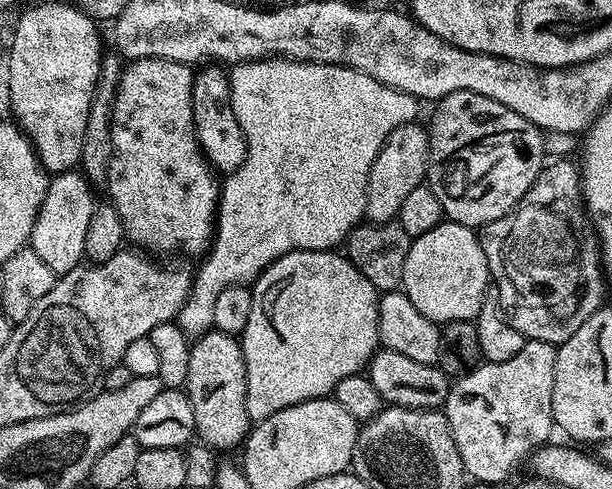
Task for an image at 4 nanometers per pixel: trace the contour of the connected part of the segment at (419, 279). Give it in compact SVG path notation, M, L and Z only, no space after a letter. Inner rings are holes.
M443 221L436 229L411 238L401 290L433 323L445 325L452 321L477 320L486 288L491 283L488 257L484 257L482 241L475 228Z

